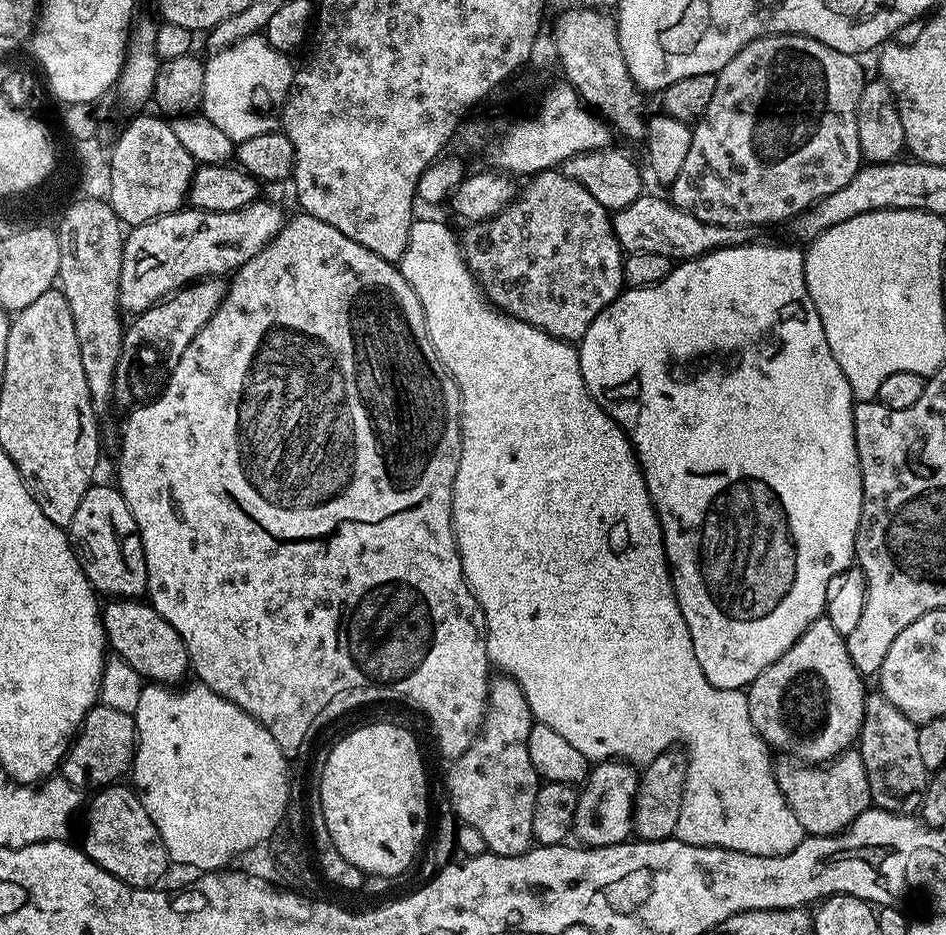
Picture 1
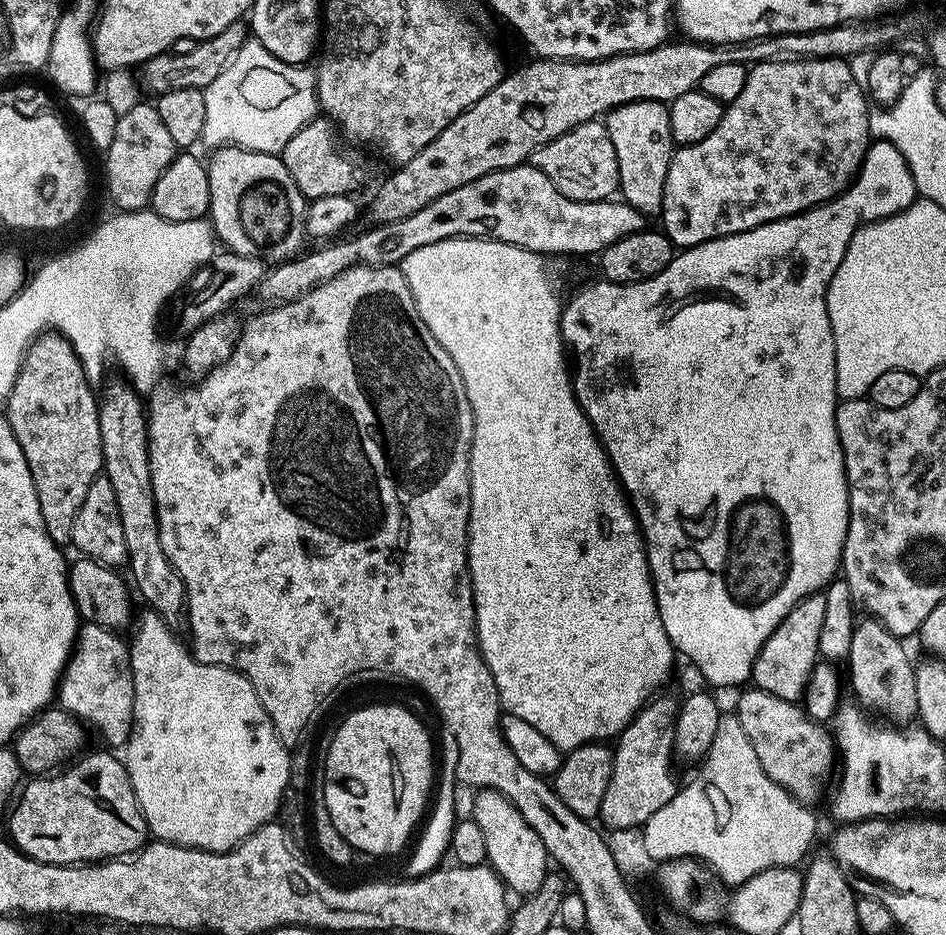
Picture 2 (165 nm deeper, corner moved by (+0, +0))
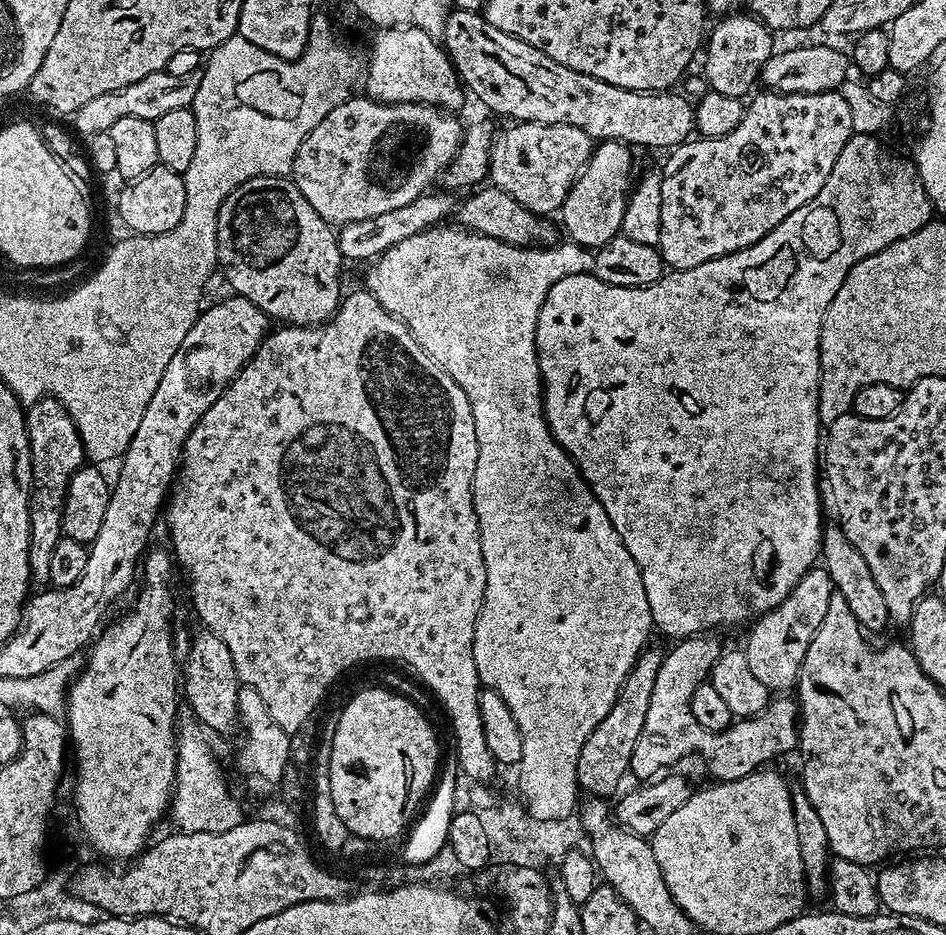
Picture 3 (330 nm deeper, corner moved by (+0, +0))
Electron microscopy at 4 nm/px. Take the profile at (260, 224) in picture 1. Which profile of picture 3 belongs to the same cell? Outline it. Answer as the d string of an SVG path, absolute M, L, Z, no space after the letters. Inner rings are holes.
M439 191L414 198L414 202L402 206L402 210L390 210L388 214L378 214L378 218L366 218L362 222L350 222L343 225L338 232L341 257L345 261L368 259L371 261L373 258L379 258L389 252L398 242L402 242L406 238L414 238L414 234L437 227L443 221L440 220L443 216L451 217L453 215L458 204L457 197L452 197L455 195L451 191Z

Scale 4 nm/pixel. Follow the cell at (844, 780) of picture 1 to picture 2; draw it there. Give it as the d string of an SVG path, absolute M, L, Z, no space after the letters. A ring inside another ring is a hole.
M755 686L749 689L749 692L744 692L737 698L734 714L738 722L742 722L742 730L746 730L750 738L750 746L754 746L754 754L758 754L758 762L762 762L762 770L766 770L766 774L771 780L778 782L778 786L786 788L795 800L812 802L808 800L818 799L828 784L828 775L832 772L833 733L829 729L827 732L824 729L827 727L823 723L813 720L799 703L783 700Z

